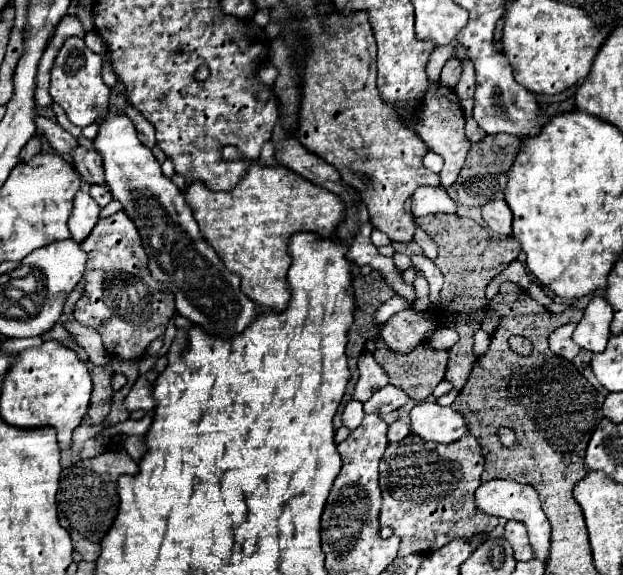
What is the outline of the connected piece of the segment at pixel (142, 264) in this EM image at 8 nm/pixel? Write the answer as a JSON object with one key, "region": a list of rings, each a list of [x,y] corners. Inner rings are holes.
{"region":[[[124,211],[100,219],[80,247],[88,255],[84,273],[88,283],[74,307],[76,321],[96,327],[108,353],[118,355],[120,359],[144,357],[148,345],[164,335],[176,307],[170,289],[164,283],[154,281],[148,271],[148,257],[134,221]],[[114,237],[128,237],[128,245],[122,245],[122,239],[114,241]],[[114,243],[118,249],[114,249]],[[122,247],[128,247],[126,257],[122,257]]]}

